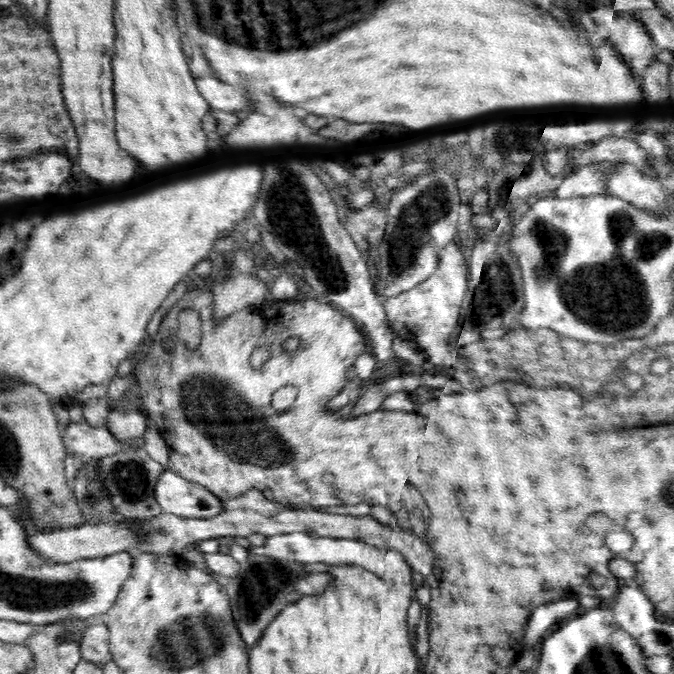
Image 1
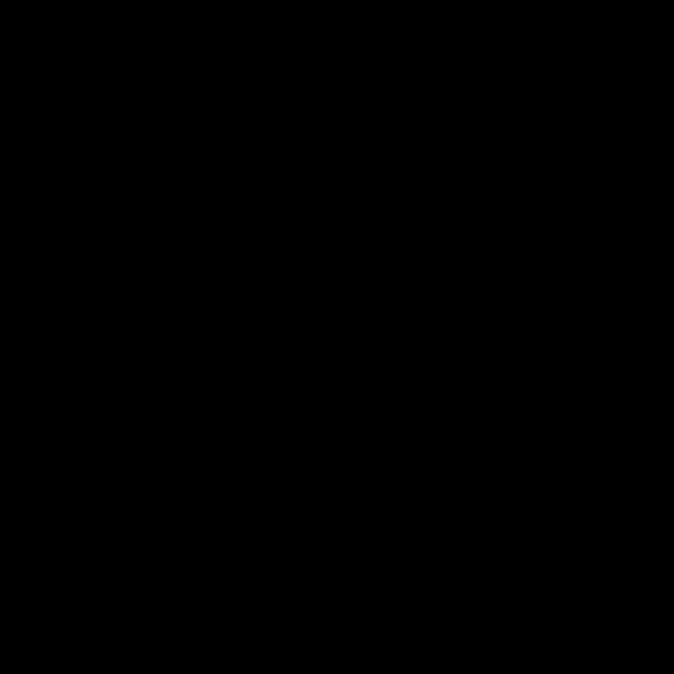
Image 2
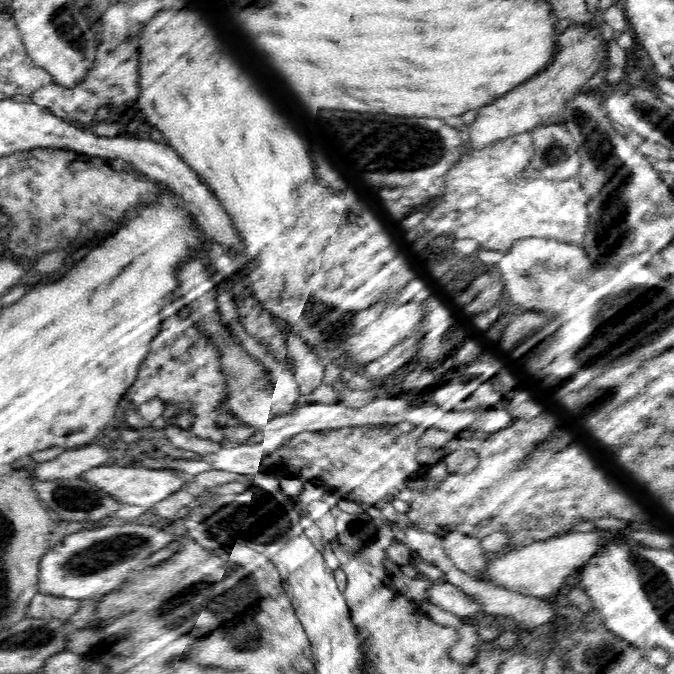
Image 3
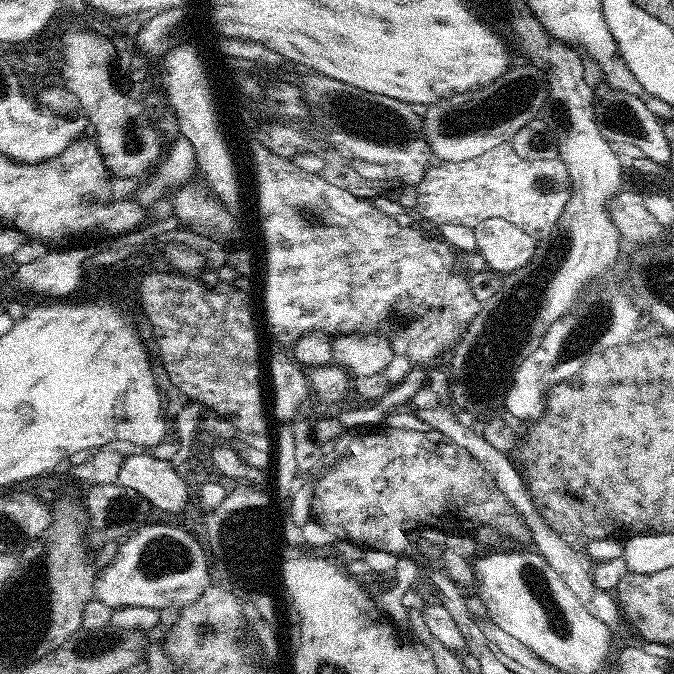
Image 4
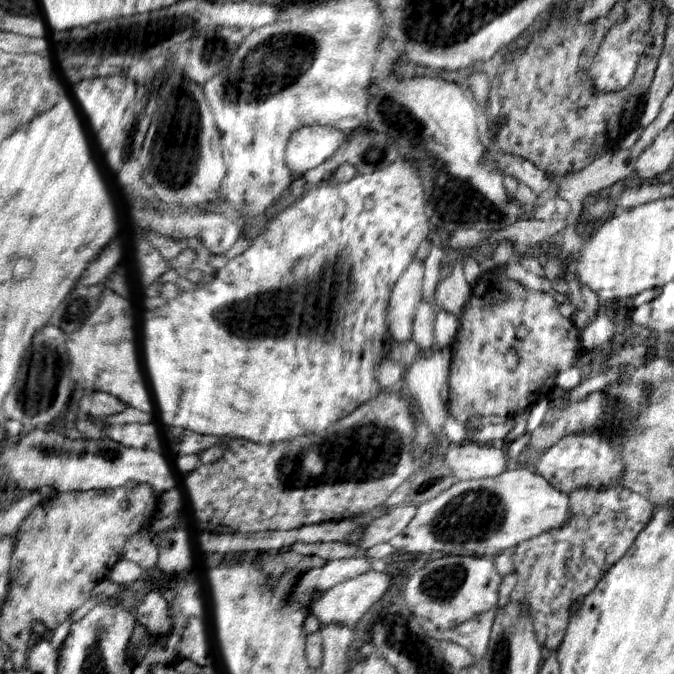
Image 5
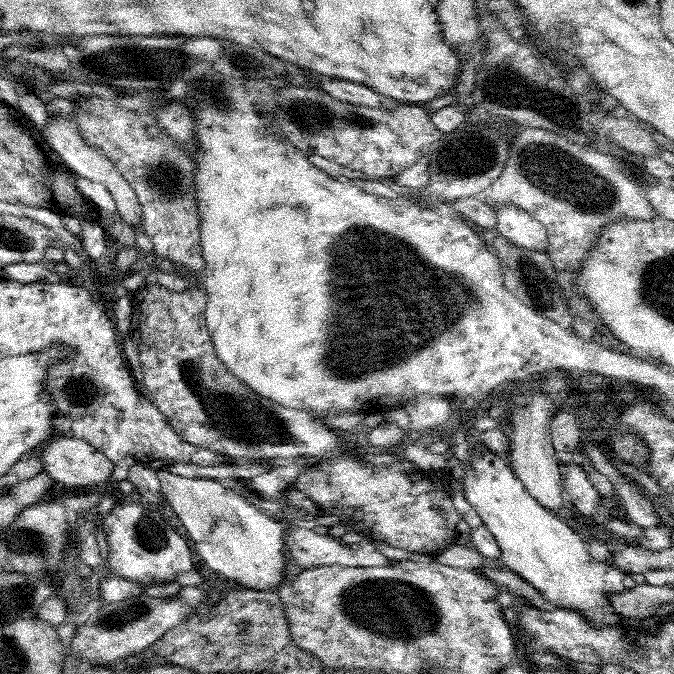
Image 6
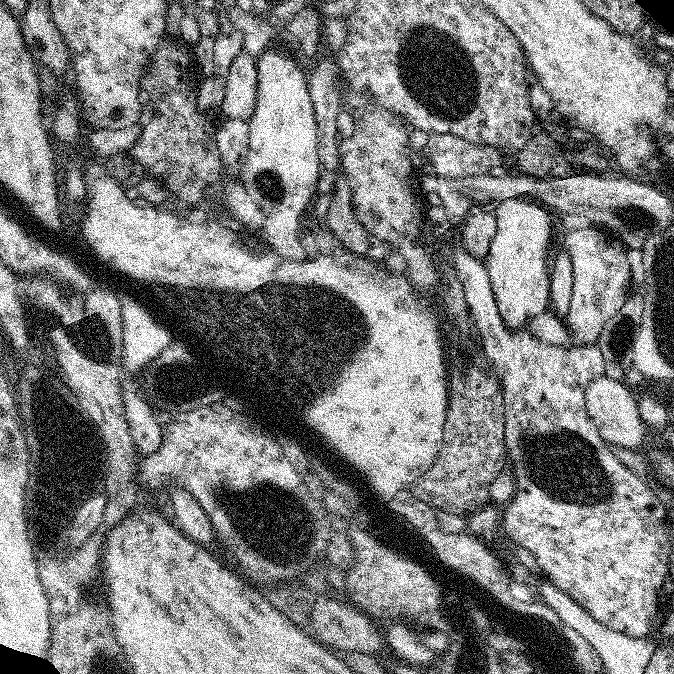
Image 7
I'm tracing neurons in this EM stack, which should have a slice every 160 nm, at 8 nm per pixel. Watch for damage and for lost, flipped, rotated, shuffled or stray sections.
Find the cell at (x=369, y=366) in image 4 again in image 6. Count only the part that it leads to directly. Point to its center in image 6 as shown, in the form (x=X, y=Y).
(x=428, y=411)

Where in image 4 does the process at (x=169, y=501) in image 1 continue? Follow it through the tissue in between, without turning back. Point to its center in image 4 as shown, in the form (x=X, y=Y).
(x=156, y=480)

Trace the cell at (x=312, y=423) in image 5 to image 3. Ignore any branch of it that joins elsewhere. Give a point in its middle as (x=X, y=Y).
(x=363, y=240)

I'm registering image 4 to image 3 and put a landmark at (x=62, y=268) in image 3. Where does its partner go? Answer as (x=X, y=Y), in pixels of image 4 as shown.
(x=52, y=283)

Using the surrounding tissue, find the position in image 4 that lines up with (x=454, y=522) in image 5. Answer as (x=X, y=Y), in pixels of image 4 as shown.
(x=254, y=526)

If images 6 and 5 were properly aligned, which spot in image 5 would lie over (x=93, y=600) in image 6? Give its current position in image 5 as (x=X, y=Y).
(x=474, y=646)

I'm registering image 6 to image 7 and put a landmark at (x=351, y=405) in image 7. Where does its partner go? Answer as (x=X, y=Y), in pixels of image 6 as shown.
(x=299, y=320)

